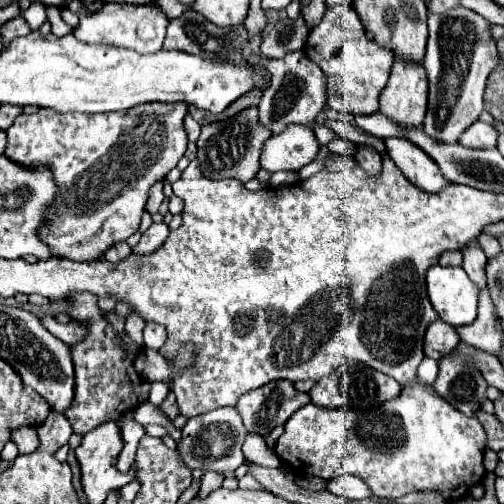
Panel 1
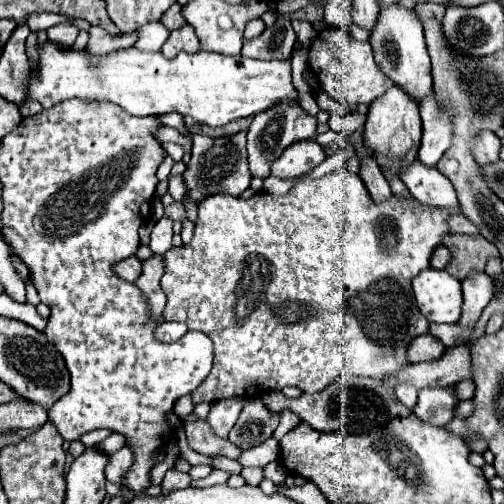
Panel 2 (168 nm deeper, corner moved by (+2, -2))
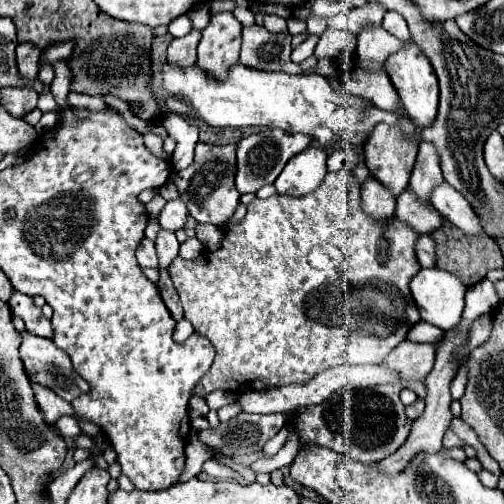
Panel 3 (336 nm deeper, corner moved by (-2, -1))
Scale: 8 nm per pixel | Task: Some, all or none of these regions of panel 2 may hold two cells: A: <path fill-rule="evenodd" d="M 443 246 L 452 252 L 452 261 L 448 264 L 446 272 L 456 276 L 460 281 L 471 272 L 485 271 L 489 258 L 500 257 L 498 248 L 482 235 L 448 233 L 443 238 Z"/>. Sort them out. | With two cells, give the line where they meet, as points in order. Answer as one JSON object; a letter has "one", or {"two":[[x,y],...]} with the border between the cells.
{"A":"one"}

